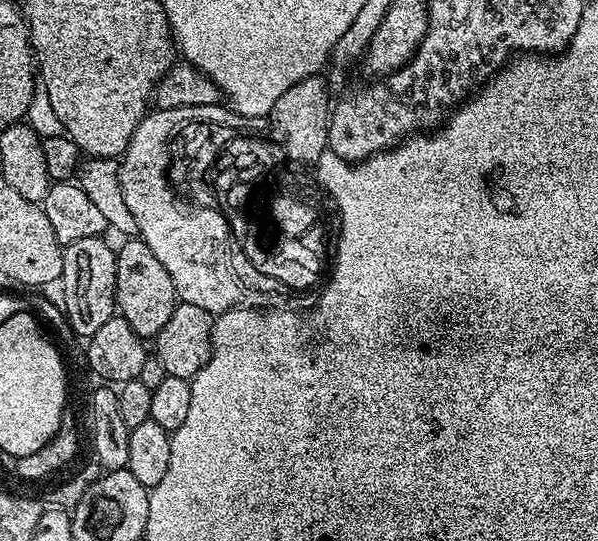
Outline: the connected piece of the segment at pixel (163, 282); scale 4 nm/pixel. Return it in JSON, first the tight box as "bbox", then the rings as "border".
{"bbox":[115,236,177,340],"border":[[[138,236],[126,239],[123,247],[118,247],[115,255],[115,304],[118,313],[144,340],[154,339],[155,335],[165,328],[169,316],[173,316],[177,299],[173,280],[169,280],[169,272],[161,265],[161,260],[149,252],[149,244],[145,244]]]}

